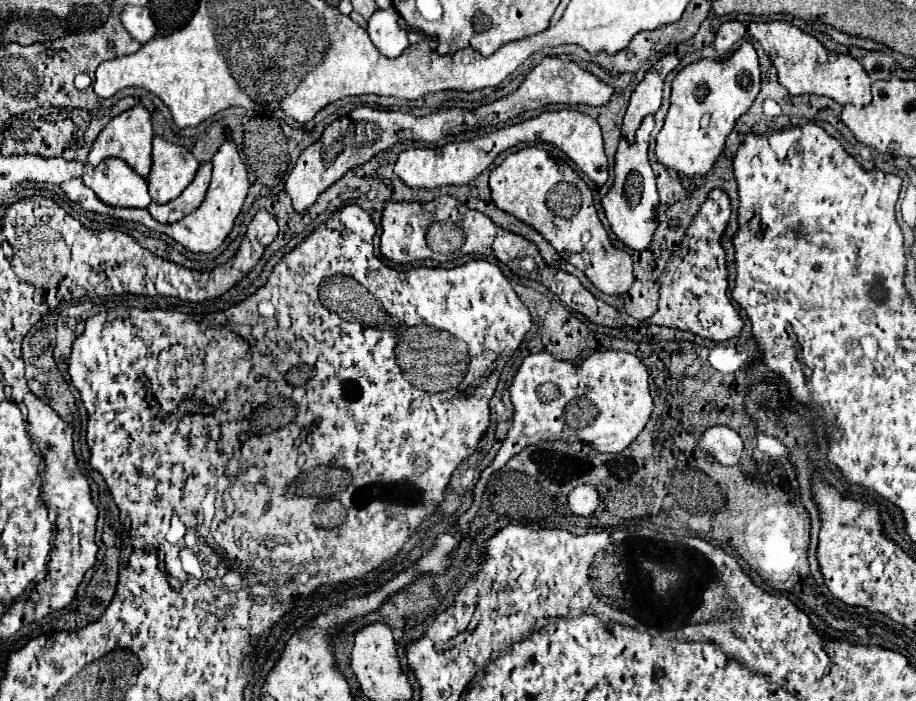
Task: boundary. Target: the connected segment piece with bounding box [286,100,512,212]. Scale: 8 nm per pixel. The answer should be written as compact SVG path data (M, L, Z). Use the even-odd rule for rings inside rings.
M490 102L486 106L480 106L476 110L462 110L462 108L448 108L448 110L436 110L428 116L412 116L412 114L402 114L402 112L382 112L374 110L368 106L360 106L352 110L350 114L342 116L340 120L334 120L322 136L310 144L298 158L296 166L292 168L288 180L286 180L286 192L292 198L292 206L296 212L304 212L310 208L318 194L322 194L326 188L330 188L336 180L340 180L348 170L364 164L370 160L374 154L404 142L404 140L422 140L422 142L438 142L444 138L454 126L464 126L464 128L476 128L476 126L496 126L500 122L500 116L508 114L512 108L512 102Z

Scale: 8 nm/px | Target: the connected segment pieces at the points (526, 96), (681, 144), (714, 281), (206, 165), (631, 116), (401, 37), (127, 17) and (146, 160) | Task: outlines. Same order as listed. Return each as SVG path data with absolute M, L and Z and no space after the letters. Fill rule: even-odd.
M544 58L534 70L528 72L524 82L520 84L514 100L534 102L534 104L588 104L588 106L604 106L614 88L598 80L588 70L582 70L578 64L560 58Z
M744 42L726 60L698 60L682 68L672 80L670 108L664 126L656 138L658 162L688 176L706 174L720 152L736 120L752 106L760 92L758 54L750 42Z
M720 188L712 190L698 214L692 218L682 242L668 258L668 266L672 266L674 276L660 278L660 302L658 312L652 316L652 324L686 330L716 342L738 336L742 320L726 296L726 256L720 246L720 236L726 230L730 212L728 194Z
M200 162L200 168L198 168L192 184L176 200L172 200L168 204L152 202L148 206L148 212L158 222L164 222L164 224L176 222L176 220L184 218L186 214L194 212L202 204L202 200L206 196L206 190L210 186L210 174L212 174L212 164L210 162Z
M668 54L660 58L644 76L644 80L638 84L638 88L632 92L624 124L622 124L622 134L628 140L634 140L634 132L638 130L640 122L648 114L656 114L660 104L662 104L662 84L668 72L672 72L678 66L678 56Z
M390 6L386 10L376 10L368 20L368 36L380 54L386 58L396 58L408 46L406 32L398 26L398 12Z
M124 6L120 12L120 22L140 44L146 44L156 34L156 24L146 6Z
M134 106L118 116L114 116L98 134L98 138L94 140L90 154L88 154L88 164L90 166L98 166L102 160L106 158L122 158L130 168L134 168L140 176L148 176L150 166L152 166L152 138L154 138L154 130L152 130L152 122L150 122L150 114L144 106Z

